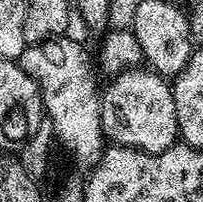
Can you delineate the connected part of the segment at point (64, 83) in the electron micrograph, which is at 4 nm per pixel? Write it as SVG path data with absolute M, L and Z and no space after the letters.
M66 36L34 41L26 44L19 64L39 86L43 113L52 128L56 144L61 144L73 156L75 164L89 171L99 163L107 140L101 133L102 90L97 89L97 77L93 74L95 65L92 60L89 62L89 53L85 48L84 44Z

